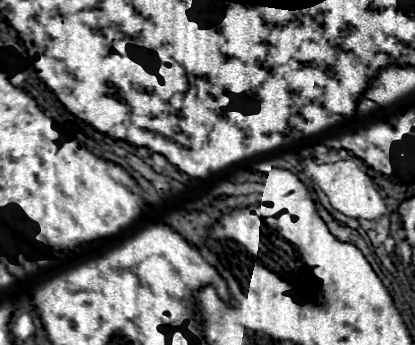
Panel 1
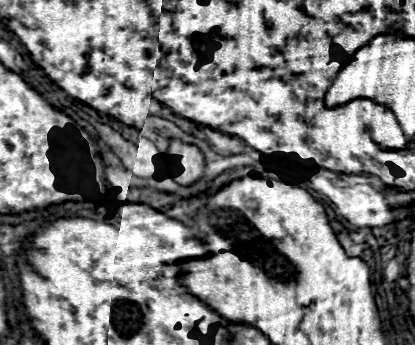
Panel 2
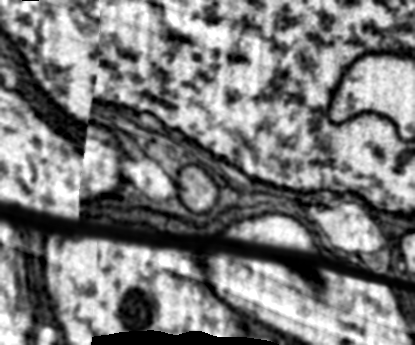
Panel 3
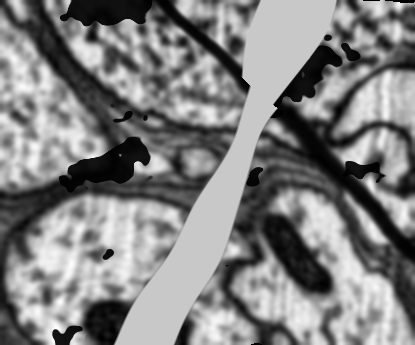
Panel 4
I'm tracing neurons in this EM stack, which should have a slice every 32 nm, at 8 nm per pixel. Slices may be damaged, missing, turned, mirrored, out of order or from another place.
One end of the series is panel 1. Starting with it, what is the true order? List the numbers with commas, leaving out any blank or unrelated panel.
1, 3, 4, 2

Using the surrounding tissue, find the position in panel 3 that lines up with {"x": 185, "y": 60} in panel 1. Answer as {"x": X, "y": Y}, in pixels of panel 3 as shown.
{"x": 172, "y": 22}

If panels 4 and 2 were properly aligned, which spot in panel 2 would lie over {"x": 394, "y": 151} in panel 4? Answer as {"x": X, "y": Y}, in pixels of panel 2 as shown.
{"x": 382, "y": 123}

